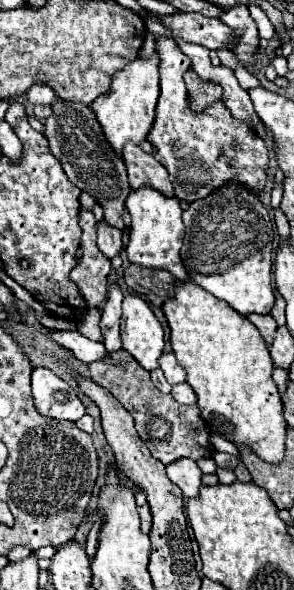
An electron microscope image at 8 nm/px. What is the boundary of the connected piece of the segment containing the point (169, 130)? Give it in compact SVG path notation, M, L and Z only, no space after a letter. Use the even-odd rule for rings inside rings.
M157 36L157 56L161 96L157 102L155 124L149 132L149 142L157 148L155 158L169 172L175 198L193 202L205 198L211 190L229 180L237 180L259 192L265 186L265 170L269 166L269 148L265 146L265 140L259 138L247 124L235 120L221 100L199 114L189 108L183 74L191 68L191 60L181 52L173 38ZM233 142L237 142L237 146L233 146Z

